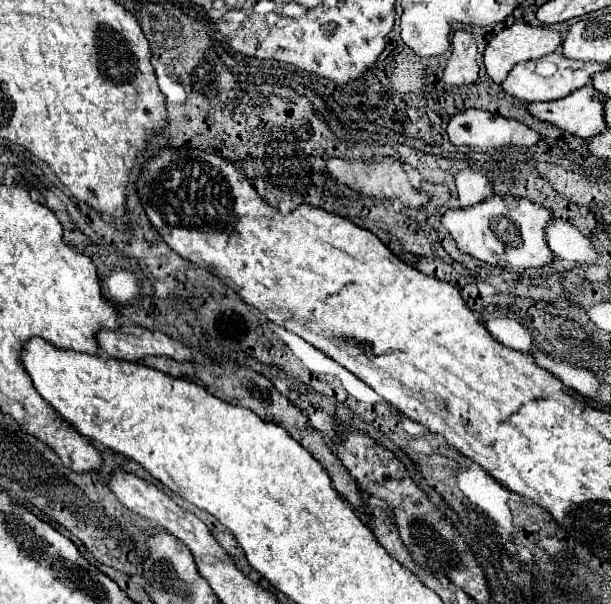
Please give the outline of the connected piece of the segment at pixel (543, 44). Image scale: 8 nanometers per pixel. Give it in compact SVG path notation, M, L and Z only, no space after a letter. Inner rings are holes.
M517 20L511 28L503 28L501 32L497 32L487 48L485 48L485 54L483 54L483 64L487 68L487 74L493 82L501 84L509 72L513 70L515 64L519 62L527 62L527 60L535 60L535 58L541 58L541 56L547 56L547 54L553 54L557 50L561 50L563 46L563 36L557 32L557 30L551 30L551 28L535 28L535 26L529 26L527 22L523 20Z

